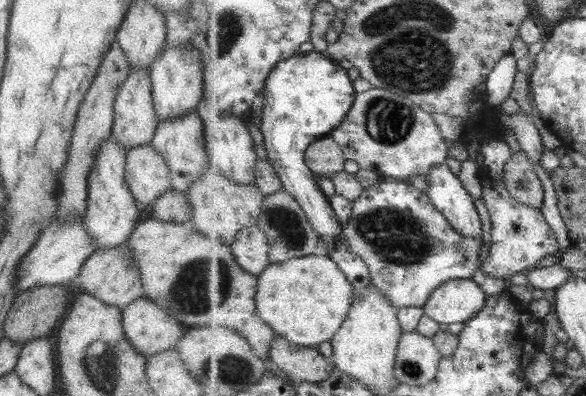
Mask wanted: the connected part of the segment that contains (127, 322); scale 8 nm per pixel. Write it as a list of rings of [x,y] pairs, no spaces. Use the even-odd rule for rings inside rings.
[[[144,296],[129,302],[121,310],[121,326],[129,345],[145,358],[163,350],[173,349],[187,329],[181,322],[174,320],[167,309],[159,308]]]

